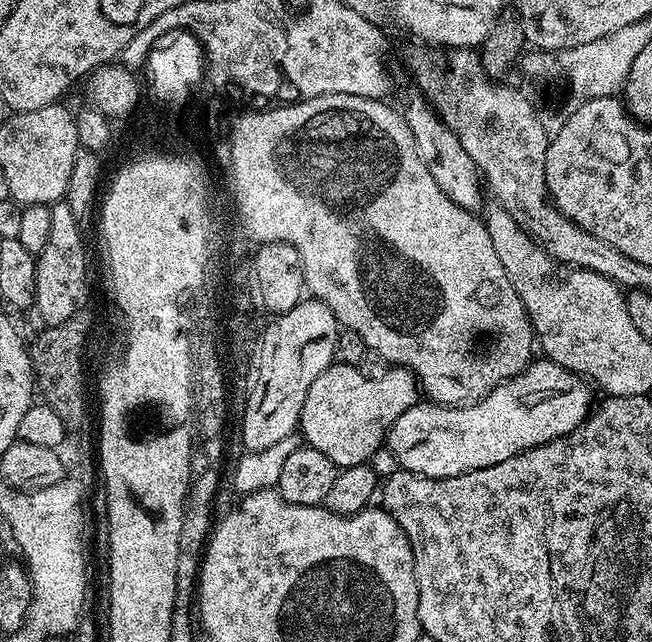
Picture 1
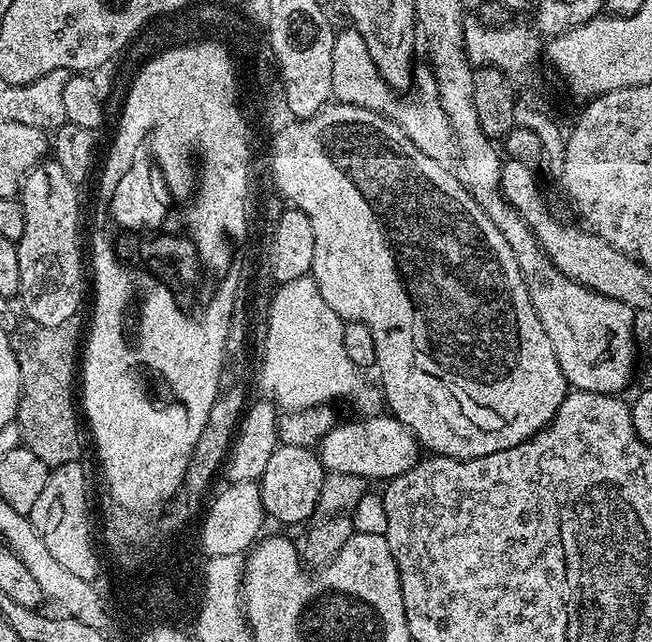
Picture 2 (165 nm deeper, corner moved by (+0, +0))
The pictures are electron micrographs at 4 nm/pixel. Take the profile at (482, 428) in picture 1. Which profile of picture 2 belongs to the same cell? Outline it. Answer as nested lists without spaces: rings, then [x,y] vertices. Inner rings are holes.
[[[368,414],[349,424],[337,423],[320,439],[318,457],[329,473],[364,476],[369,482],[387,482],[410,470],[421,459],[422,445],[416,435],[391,414]]]

